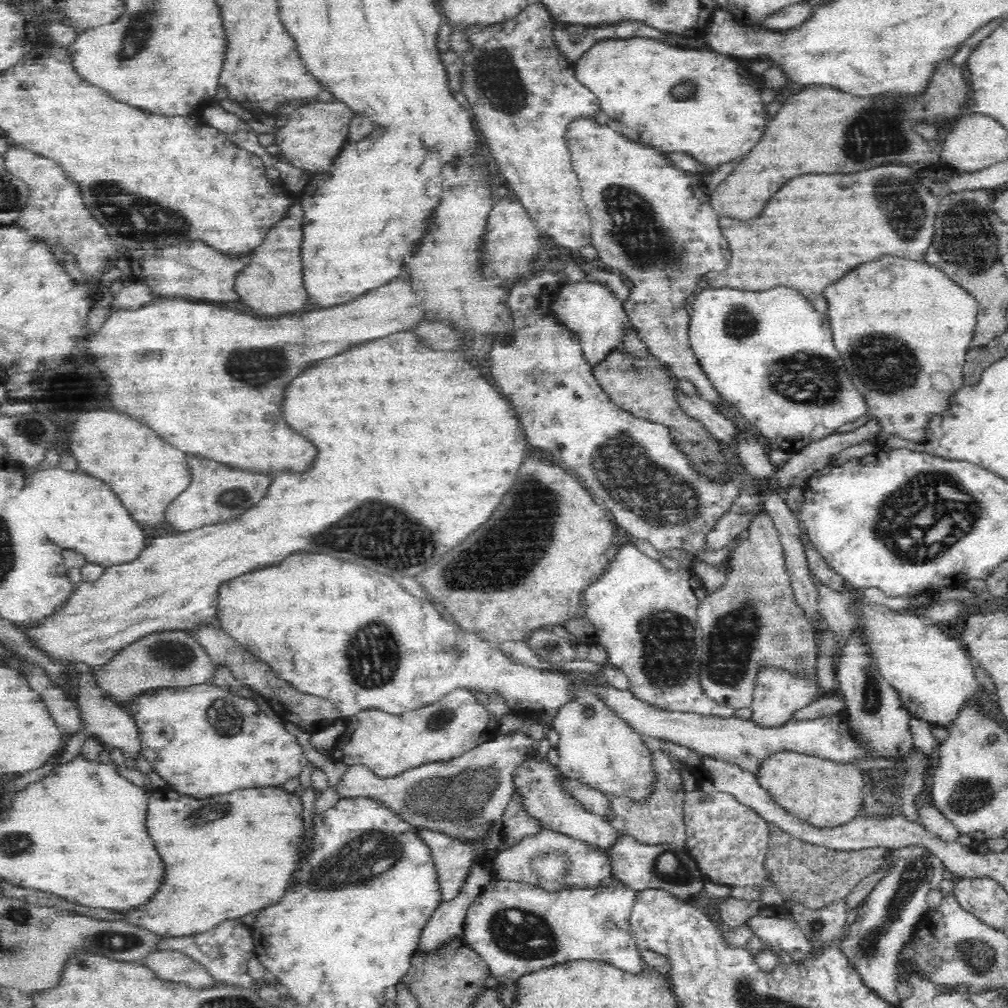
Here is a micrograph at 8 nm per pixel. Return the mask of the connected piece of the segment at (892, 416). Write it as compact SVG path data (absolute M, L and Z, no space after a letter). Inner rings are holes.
M884 254L872 262L858 264L838 282L830 284L824 290L824 296L828 302L828 320L834 334L834 346L844 362L844 370L850 374L852 386L866 400L866 416L879 426L874 441L883 444L890 436L900 436L904 440L922 442L927 420L934 413L945 409L947 400L964 383L964 354L970 348L977 323L978 301L974 295L958 286L954 279L950 280L938 266L932 266L924 260ZM894 346L900 346L900 352L896 352ZM906 356L912 356L914 364L910 364ZM936 372L950 376L952 386L948 391L937 390L930 381L930 376Z

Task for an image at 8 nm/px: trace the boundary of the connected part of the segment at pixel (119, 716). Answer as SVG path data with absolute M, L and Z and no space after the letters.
M74 664L71 667L76 670L77 674L81 676L78 685L80 692L78 694L77 706L80 710L81 719L83 720L82 729L80 732L88 735L90 738L98 740L106 749L112 750L120 748L120 752L130 758L136 760L136 756L142 754L141 733L136 724L135 718L126 710L121 710L120 706L110 701L104 694L104 691L98 689L96 680L90 679L91 666L87 664Z

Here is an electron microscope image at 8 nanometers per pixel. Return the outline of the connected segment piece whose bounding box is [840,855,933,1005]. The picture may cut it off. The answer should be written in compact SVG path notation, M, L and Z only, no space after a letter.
M925 855L894 859L858 907L858 916L849 926L848 938L840 942L866 986L894 1005L900 1003L896 992L896 962L904 943L929 909L926 896L930 892L932 872Z

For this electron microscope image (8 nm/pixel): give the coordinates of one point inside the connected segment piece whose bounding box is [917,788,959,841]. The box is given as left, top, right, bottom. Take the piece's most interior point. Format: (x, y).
(929, 815)

